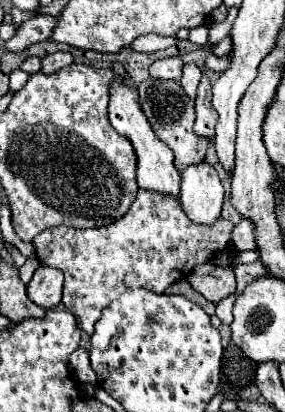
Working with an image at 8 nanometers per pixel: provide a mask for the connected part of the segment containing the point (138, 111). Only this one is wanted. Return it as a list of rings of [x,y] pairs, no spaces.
[[[115,79],[111,83],[109,121],[135,147],[137,161],[139,161],[139,165],[137,165],[137,183],[139,183],[139,187],[145,189],[145,191],[155,191],[159,195],[169,195],[169,197],[179,199],[179,181],[181,181],[181,175],[179,175],[179,171],[173,165],[173,153],[151,131],[151,125],[149,125],[147,117],[143,115],[143,109],[141,109],[141,103],[139,103],[137,89],[131,89],[131,87],[123,85],[119,79]]]

